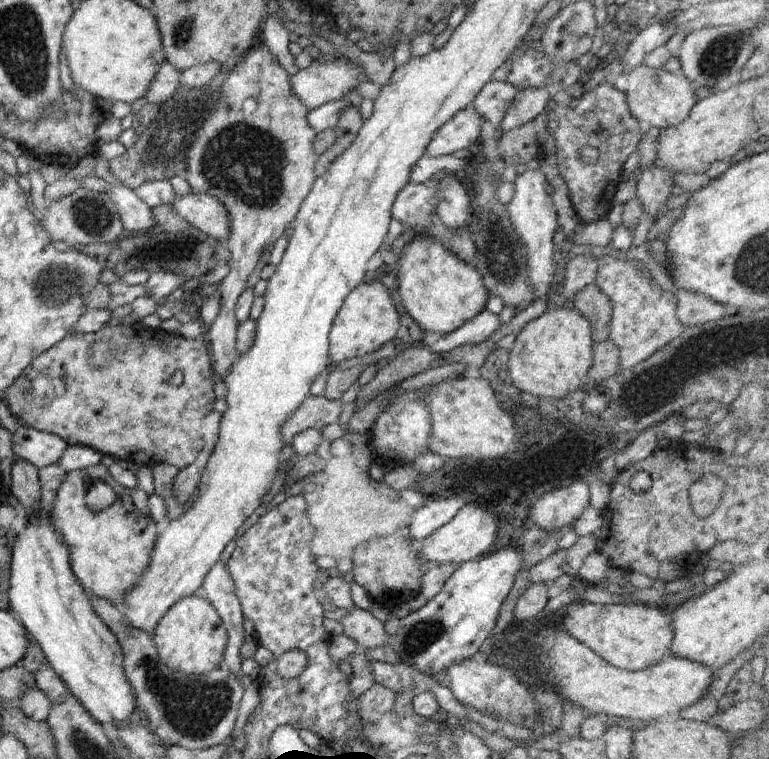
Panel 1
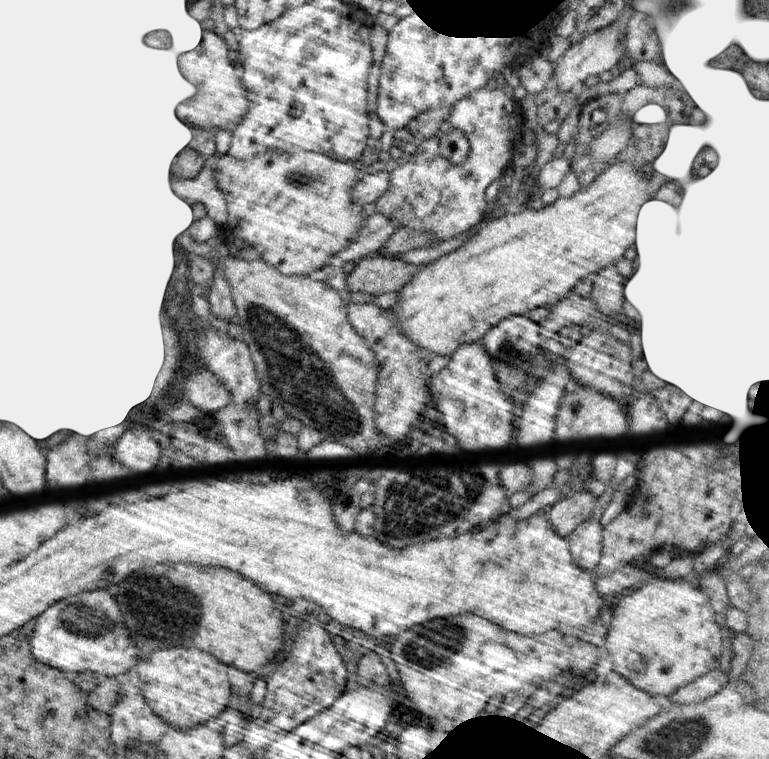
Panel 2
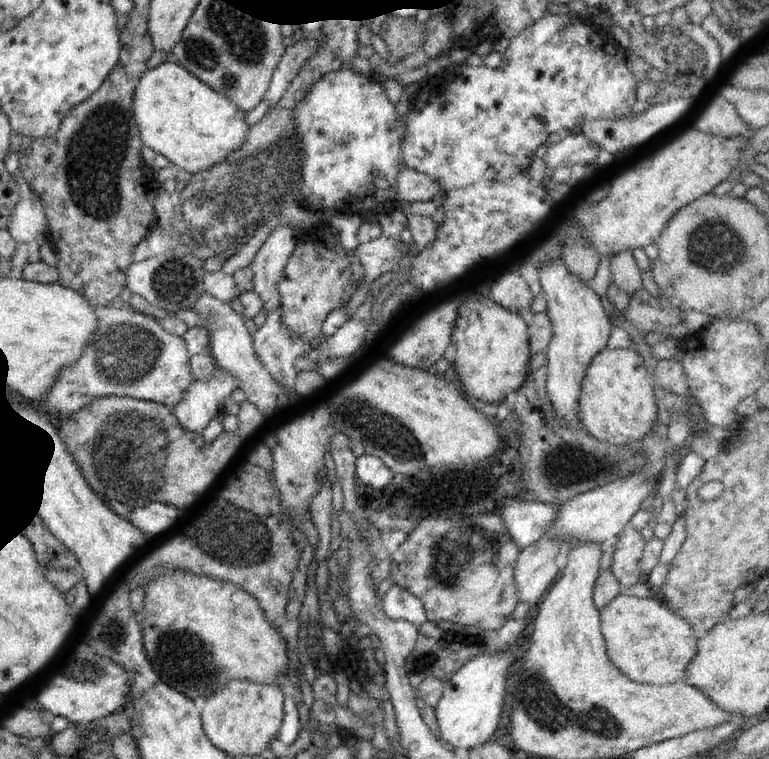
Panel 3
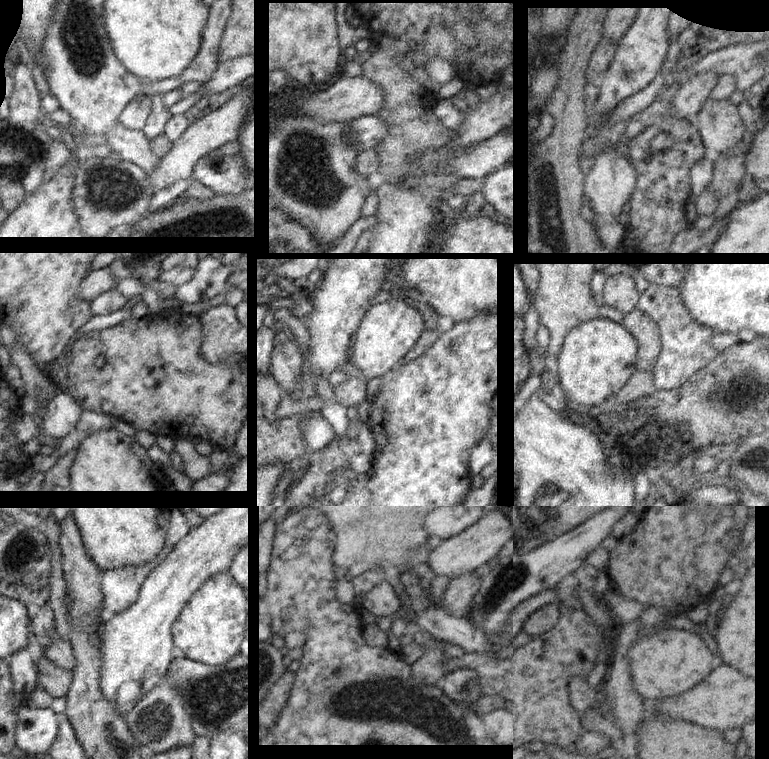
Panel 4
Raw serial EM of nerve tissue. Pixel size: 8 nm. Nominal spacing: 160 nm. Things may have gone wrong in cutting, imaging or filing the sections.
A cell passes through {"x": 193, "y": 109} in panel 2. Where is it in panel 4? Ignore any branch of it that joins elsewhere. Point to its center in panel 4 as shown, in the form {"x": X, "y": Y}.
{"x": 157, "y": 21}

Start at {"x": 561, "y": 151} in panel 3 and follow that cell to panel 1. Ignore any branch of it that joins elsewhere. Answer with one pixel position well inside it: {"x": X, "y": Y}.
{"x": 463, "y": 131}

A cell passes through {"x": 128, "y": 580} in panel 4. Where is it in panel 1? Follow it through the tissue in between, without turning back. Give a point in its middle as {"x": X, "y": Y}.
{"x": 199, "y": 713}

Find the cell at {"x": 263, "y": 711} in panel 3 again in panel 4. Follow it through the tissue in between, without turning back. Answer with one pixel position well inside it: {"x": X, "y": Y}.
{"x": 210, "y": 630}

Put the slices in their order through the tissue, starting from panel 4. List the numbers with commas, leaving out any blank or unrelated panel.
4, 1, 3, 2

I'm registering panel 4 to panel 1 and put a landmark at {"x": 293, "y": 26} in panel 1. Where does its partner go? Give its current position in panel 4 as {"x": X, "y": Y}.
{"x": 364, "y": 29}

